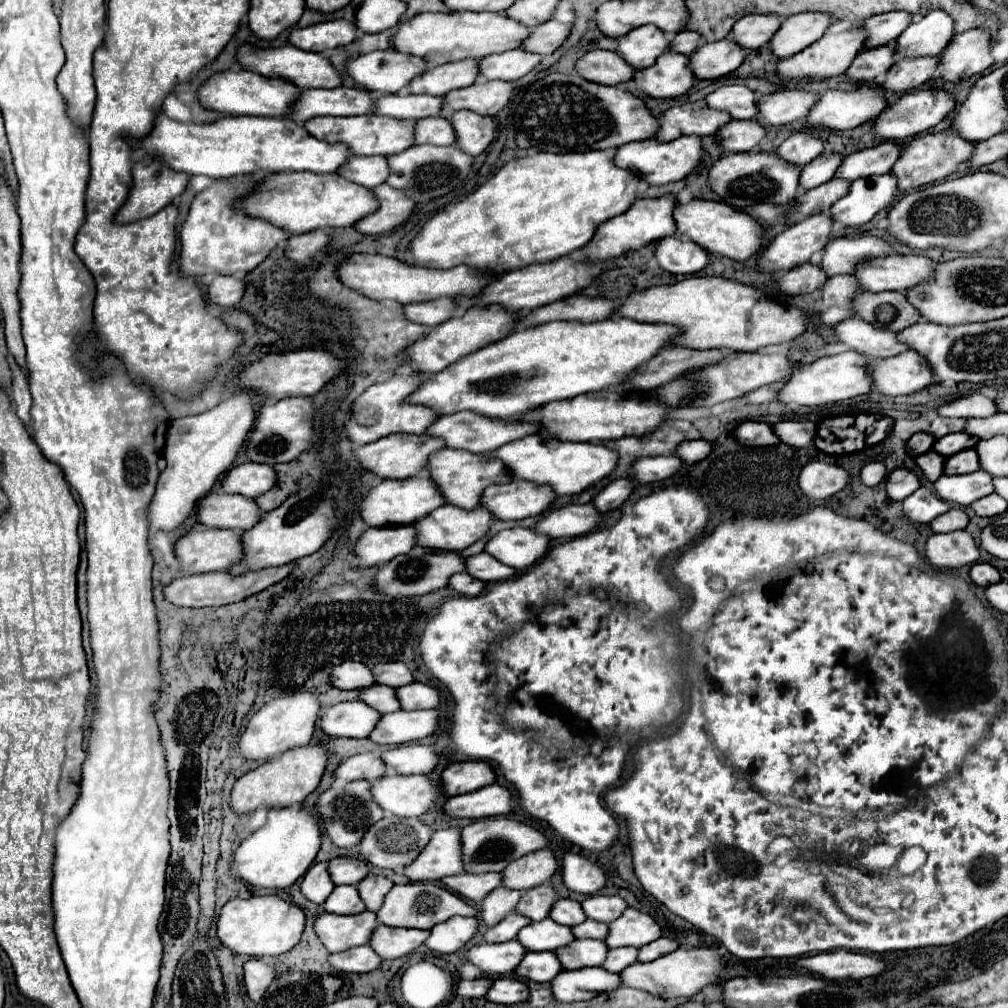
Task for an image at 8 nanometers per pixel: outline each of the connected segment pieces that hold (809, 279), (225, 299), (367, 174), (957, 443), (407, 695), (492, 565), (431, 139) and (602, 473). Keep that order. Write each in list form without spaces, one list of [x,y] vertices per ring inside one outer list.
[[[800,264],[790,272],[782,274],[776,282],[778,290],[788,296],[802,296],[814,290],[820,290],[826,284],[828,276],[824,276],[824,268],[820,264]]]
[[[216,276],[208,286],[208,296],[220,306],[236,306],[246,290],[242,276]]]
[[[352,156],[348,164],[338,170],[350,182],[356,182],[364,188],[376,188],[388,178],[388,160],[386,156]]]
[[[956,432],[956,434],[948,434],[940,440],[936,440],[932,448],[938,454],[942,454],[944,458],[948,458],[948,456],[954,456],[954,454],[966,450],[966,448],[974,448],[978,444],[978,440],[980,438],[976,438],[976,436],[968,436],[968,432]]]
[[[422,682],[396,688],[396,696],[404,710],[428,710],[440,706],[440,692],[434,686]]]
[[[480,552],[476,556],[470,556],[466,560],[466,570],[470,576],[476,576],[478,580],[484,580],[488,584],[494,584],[500,580],[510,580],[516,574],[514,568],[502,564],[500,560],[496,560],[488,552]]]
[[[422,118],[416,122],[416,144],[436,144],[436,146],[452,146],[456,144],[456,132],[452,132],[452,124],[448,118]]]
[[[540,434],[514,440],[490,456],[500,458],[514,478],[530,480],[536,484],[550,484],[558,496],[580,494],[588,486],[600,482],[616,468],[616,452],[608,450],[604,444],[592,442],[564,442],[558,438],[542,438]]]

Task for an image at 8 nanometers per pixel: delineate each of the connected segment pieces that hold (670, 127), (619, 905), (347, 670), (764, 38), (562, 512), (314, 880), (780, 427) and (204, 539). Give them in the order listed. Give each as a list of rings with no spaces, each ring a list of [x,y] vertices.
[[[704,100],[686,102],[682,106],[668,108],[660,116],[660,130],[656,138],[662,142],[670,142],[670,140],[676,140],[680,136],[690,136],[690,134],[714,136],[730,120],[732,116],[728,116],[728,112],[708,108]]]
[[[596,894],[590,896],[582,902],[582,908],[586,912],[588,918],[598,920],[598,922],[612,922],[616,918],[620,918],[624,914],[624,910],[628,908],[626,900],[620,896],[604,896],[604,894]]]
[[[344,662],[334,666],[330,682],[340,690],[364,690],[376,684],[372,670],[360,662]]]
[[[750,14],[740,18],[732,28],[732,40],[746,50],[766,46],[780,30],[782,18],[776,14]]]
[[[570,504],[552,510],[536,524],[536,532],[550,538],[576,538],[592,532],[600,524],[600,512],[592,504]]]
[[[318,862],[314,864],[304,880],[302,880],[302,886],[300,886],[302,894],[316,902],[316,904],[324,904],[324,900],[328,898],[328,894],[334,890],[334,884],[332,884],[332,878],[328,876],[328,864],[326,862]]]
[[[784,420],[784,422],[774,424],[774,428],[776,428],[776,434],[780,436],[780,440],[794,448],[808,446],[816,438],[816,424],[810,420],[804,420],[804,422]]]
[[[192,530],[176,542],[176,558],[184,572],[204,574],[218,570],[232,570],[244,556],[236,530]]]

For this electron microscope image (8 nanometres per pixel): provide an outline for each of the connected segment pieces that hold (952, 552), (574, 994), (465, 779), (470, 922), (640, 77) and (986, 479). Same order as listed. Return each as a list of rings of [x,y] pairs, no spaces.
[[[966,530],[948,534],[932,534],[926,542],[926,558],[936,568],[960,568],[974,564],[980,558],[980,550]]]
[[[604,968],[562,970],[556,980],[552,980],[552,992],[560,1002],[592,1000],[592,992],[612,992],[620,986],[620,974],[612,974]]]
[[[466,760],[450,764],[442,772],[444,790],[448,796],[456,794],[468,794],[474,790],[480,790],[484,786],[490,786],[496,782],[496,772],[488,762],[480,760]]]
[[[452,916],[430,930],[426,946],[438,954],[452,954],[466,946],[478,932],[478,918]]]
[[[678,52],[662,54],[654,66],[646,70],[638,70],[634,82],[646,96],[652,98],[678,98],[686,94],[692,84],[694,76],[688,68],[688,56]]]
[[[984,470],[962,476],[944,474],[934,482],[934,488],[942,500],[948,500],[956,506],[970,506],[972,502],[994,492],[992,476],[988,476]]]

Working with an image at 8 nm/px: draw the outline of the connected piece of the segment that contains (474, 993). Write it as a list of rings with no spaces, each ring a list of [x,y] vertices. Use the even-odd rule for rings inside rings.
[[[482,976],[476,980],[460,980],[456,992],[464,998],[484,998],[490,986],[492,986],[492,978]]]

